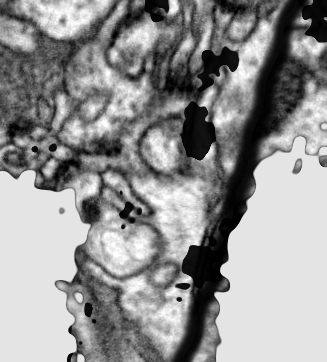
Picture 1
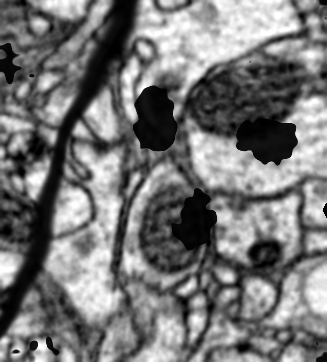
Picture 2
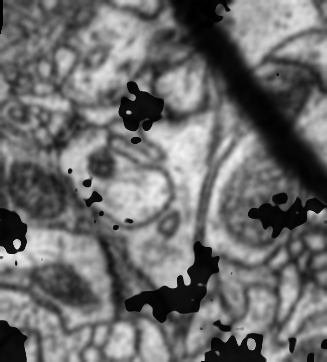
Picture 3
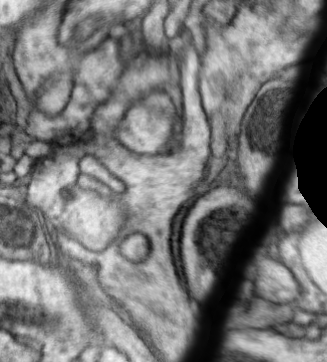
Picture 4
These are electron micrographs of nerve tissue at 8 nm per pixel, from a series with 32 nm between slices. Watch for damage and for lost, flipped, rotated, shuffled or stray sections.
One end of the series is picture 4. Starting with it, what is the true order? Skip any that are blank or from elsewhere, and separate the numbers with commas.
4, 1, 3, 2

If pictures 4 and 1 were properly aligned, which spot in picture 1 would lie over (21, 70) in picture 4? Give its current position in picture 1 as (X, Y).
(69, 80)

